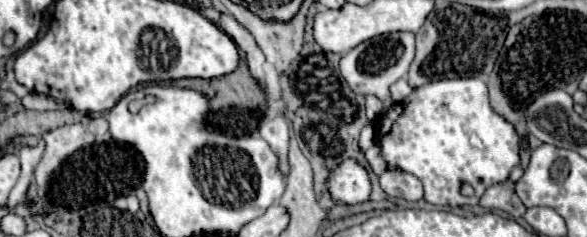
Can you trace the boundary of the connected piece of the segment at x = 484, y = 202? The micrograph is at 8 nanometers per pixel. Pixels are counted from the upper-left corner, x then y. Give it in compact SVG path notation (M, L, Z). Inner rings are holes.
M511 180L487 188L485 194L481 196L479 204L487 210L503 210L513 218L523 216L525 210L527 210L525 204L519 200L519 196L515 192L515 184Z

